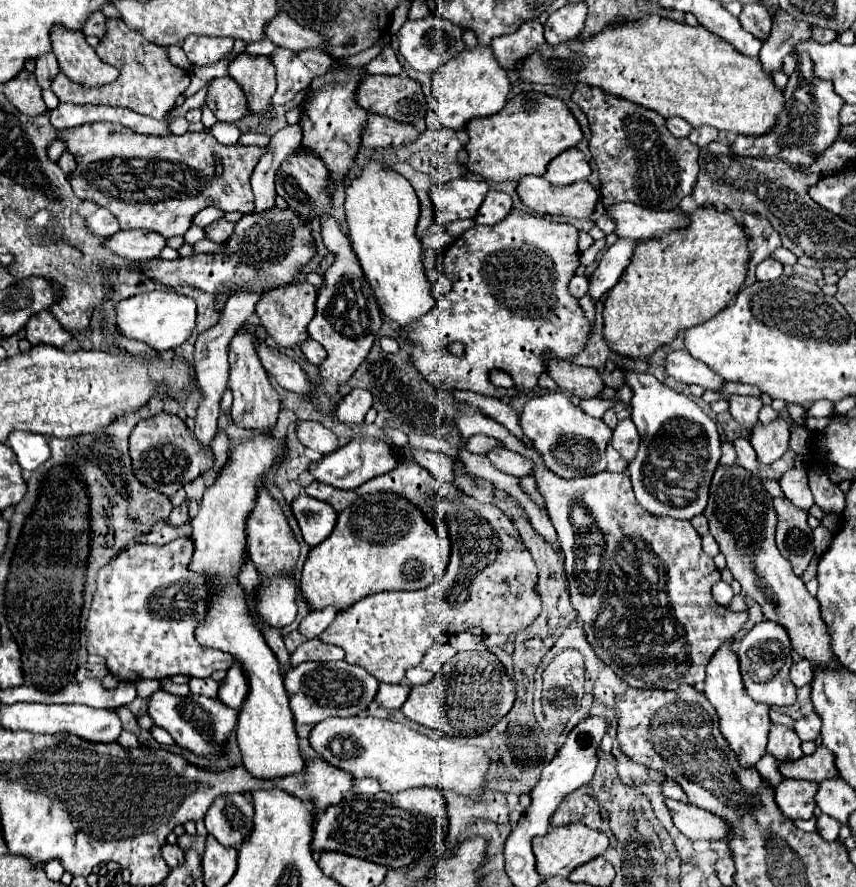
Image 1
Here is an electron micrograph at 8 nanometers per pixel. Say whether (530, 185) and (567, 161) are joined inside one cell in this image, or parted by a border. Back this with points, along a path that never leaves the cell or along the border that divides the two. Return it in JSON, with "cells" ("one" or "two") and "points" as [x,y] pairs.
{"cells":"two","points":[[543,176],[548,182],[556,186],[567,186],[574,184],[574,182],[586,181]]}

